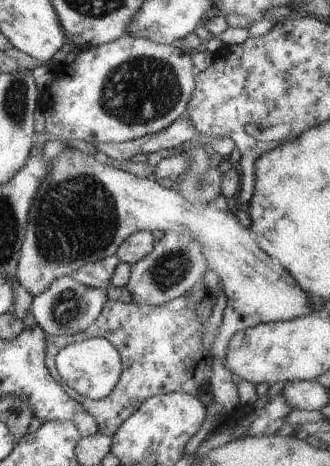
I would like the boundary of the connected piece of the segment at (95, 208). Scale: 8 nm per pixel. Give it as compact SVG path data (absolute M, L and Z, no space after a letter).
M69 147L65 149L61 155L49 160L51 163L51 169L49 173L45 175L45 179L41 181L37 193L31 201L31 211L29 211L28 224L26 225L26 232L24 235L24 240L22 243L22 248L20 249L20 258L16 267L16 280L26 289L33 297L42 294L44 291L49 289L49 286L59 278L64 275L71 276L74 271L77 271L83 265L87 265L90 261L96 262L102 260L103 258L112 256L116 253L116 249L130 236L133 232L139 230L147 231L164 231L164 232L189 232L202 247L202 252L204 253L205 259L208 261L208 269L215 271L219 276L222 289L227 297L227 306L224 310L223 321L218 328L216 333L216 339L211 347L210 351L215 358L221 358L224 363L224 357L228 350L228 343L230 337L237 332L245 331L247 328L252 328L253 326L259 324L266 324L269 322L286 322L289 320L294 320L295 318L302 318L308 316L313 312L313 307L311 307L310 295L301 289L301 286L295 281L295 278L286 271L286 269L280 265L279 262L274 260L270 255L267 255L258 245L254 233L250 228L243 227L241 222L238 220L237 216L228 209L220 211L213 204L210 205L197 205L197 203L191 203L189 199L185 199L183 193L177 193L173 189L164 187L162 183L157 180L152 180L151 178L141 178L135 175L129 174L115 166L115 163L108 163L104 165L99 163L93 155L86 155L83 151Z

